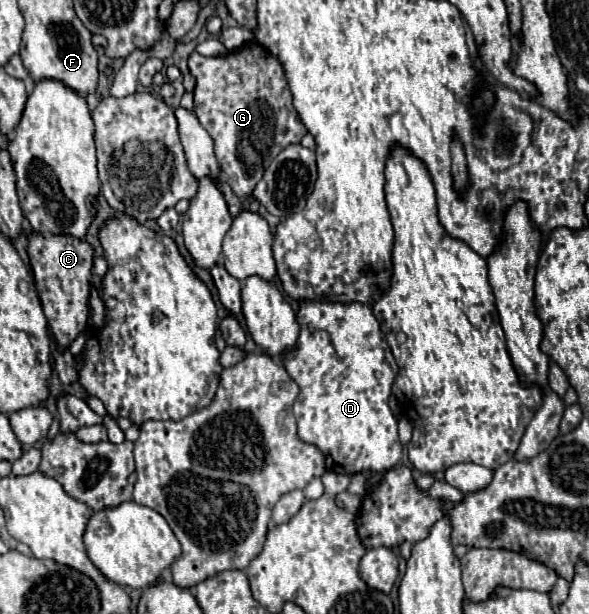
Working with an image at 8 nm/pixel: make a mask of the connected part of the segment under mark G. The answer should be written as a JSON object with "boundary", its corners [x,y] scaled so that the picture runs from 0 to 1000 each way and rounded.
{"boundary":[[[414,72],[397,88],[350,94],[329,85],[319,111],[333,127],[329,186],[360,221],[367,257],[407,332],[421,332],[452,270],[486,238],[506,235],[520,208],[496,173],[496,150],[475,101],[441,72]]]}

